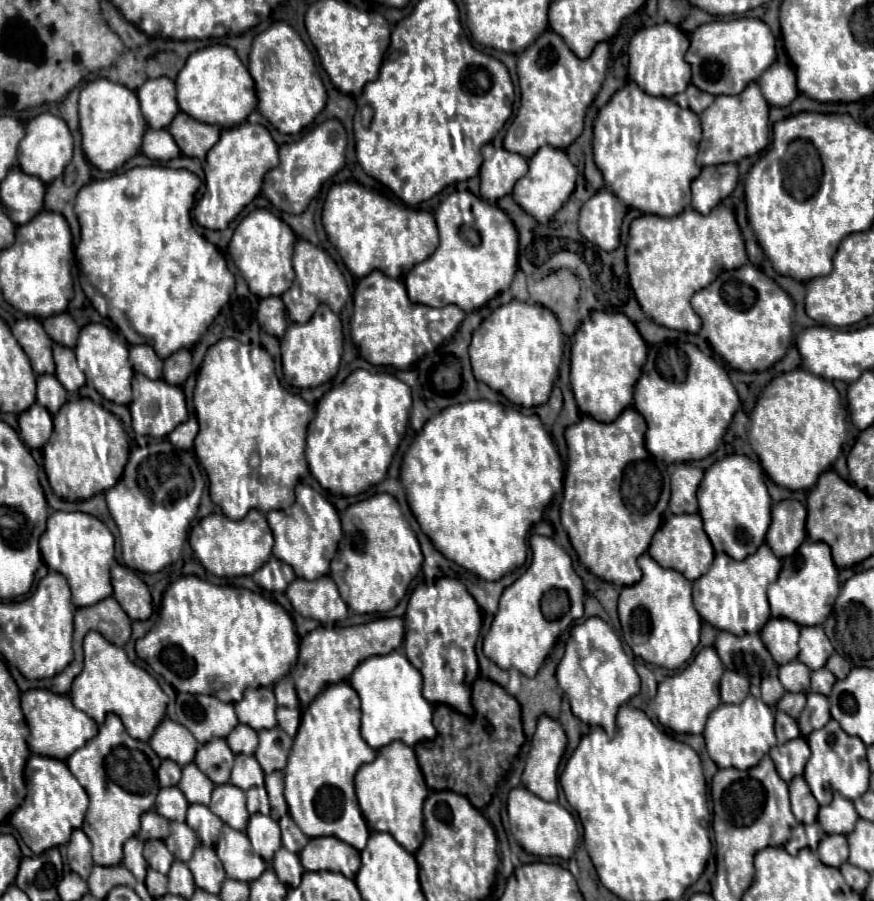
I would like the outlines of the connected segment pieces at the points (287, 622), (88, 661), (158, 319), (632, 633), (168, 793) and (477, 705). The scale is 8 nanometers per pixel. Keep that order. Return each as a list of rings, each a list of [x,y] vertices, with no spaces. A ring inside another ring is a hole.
[[[181,576],[163,594],[157,624],[135,644],[137,656],[163,676],[177,692],[213,694],[223,702],[235,704],[253,686],[273,686],[297,661],[299,636],[291,616],[273,600],[247,588],[215,585],[197,576]]]
[[[89,632],[83,642],[85,666],[71,686],[73,704],[91,716],[97,724],[105,720],[109,712],[117,714],[131,738],[147,742],[165,716],[167,694],[159,688],[157,680],[141,666],[133,664],[125,650],[105,640],[99,632]]]
[[[137,166],[123,174],[111,176],[107,180],[93,180],[91,184],[87,184],[79,190],[77,202],[75,202],[75,212],[77,212],[79,224],[81,224],[81,242],[75,248],[75,256],[79,262],[79,273],[85,274],[80,275],[81,288],[92,306],[103,318],[109,319],[116,329],[121,330],[121,334],[127,338],[129,344],[149,344],[157,350],[159,358],[169,358],[169,354],[173,354],[177,350],[193,348],[193,344],[199,342],[199,338],[205,334],[209,324],[215,320],[219,310],[229,302],[229,296],[235,290],[235,276],[229,272],[224,255],[194,228],[192,212],[199,186],[201,186],[201,180],[189,170],[173,170],[173,168],[165,168],[165,166]]]
[[[643,554],[639,558],[639,568],[643,572],[643,578],[633,586],[621,588],[621,596],[619,596],[619,620],[623,626],[623,638],[631,646],[633,654],[641,656],[645,662],[663,666],[667,670],[681,668],[693,656],[701,632],[701,616],[693,608],[693,600],[691,600],[691,582],[683,574],[677,574],[677,570],[667,570],[659,566],[649,554]]]
[[[177,786],[161,788],[161,792],[157,796],[157,802],[155,802],[155,810],[163,818],[185,822],[187,808],[189,808],[189,802],[185,802],[185,796],[181,794],[181,790],[177,790]]]
[[[479,678],[473,684],[473,710],[475,714],[469,718],[469,722],[471,726],[475,724],[477,730],[457,730],[455,734],[453,732],[455,712],[447,706],[437,706],[435,726],[439,728],[439,738],[437,738],[439,742],[427,744],[429,748],[425,748],[425,742],[419,742],[415,746],[415,754],[421,772],[425,774],[425,782],[431,790],[453,790],[457,794],[465,794],[473,802],[473,806],[481,810],[491,802],[497,782],[509,770],[511,760],[525,742],[525,734],[521,724],[519,702],[513,696],[509,696],[499,684],[487,678]],[[483,720],[489,720],[491,732],[485,732]]]

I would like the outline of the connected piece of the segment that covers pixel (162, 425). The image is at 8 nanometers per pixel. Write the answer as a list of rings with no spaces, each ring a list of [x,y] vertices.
[[[143,374],[133,376],[133,402],[130,412],[132,428],[136,434],[153,438],[164,438],[187,418],[186,397],[179,386],[169,386],[163,380],[149,380]]]

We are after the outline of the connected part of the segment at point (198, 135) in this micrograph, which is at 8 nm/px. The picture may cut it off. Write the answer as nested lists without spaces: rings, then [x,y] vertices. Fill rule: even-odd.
[[[179,112],[167,130],[173,134],[173,140],[181,148],[183,156],[199,160],[205,160],[205,154],[217,144],[217,138],[221,134],[217,126],[203,124],[185,112]]]

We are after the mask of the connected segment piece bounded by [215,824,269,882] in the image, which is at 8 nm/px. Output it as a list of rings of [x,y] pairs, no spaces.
[[[227,824],[225,830],[221,830],[221,838],[215,850],[227,876],[239,882],[257,880],[269,866],[263,858],[257,858],[257,854],[249,850],[249,838],[245,838],[245,832],[233,830]]]

